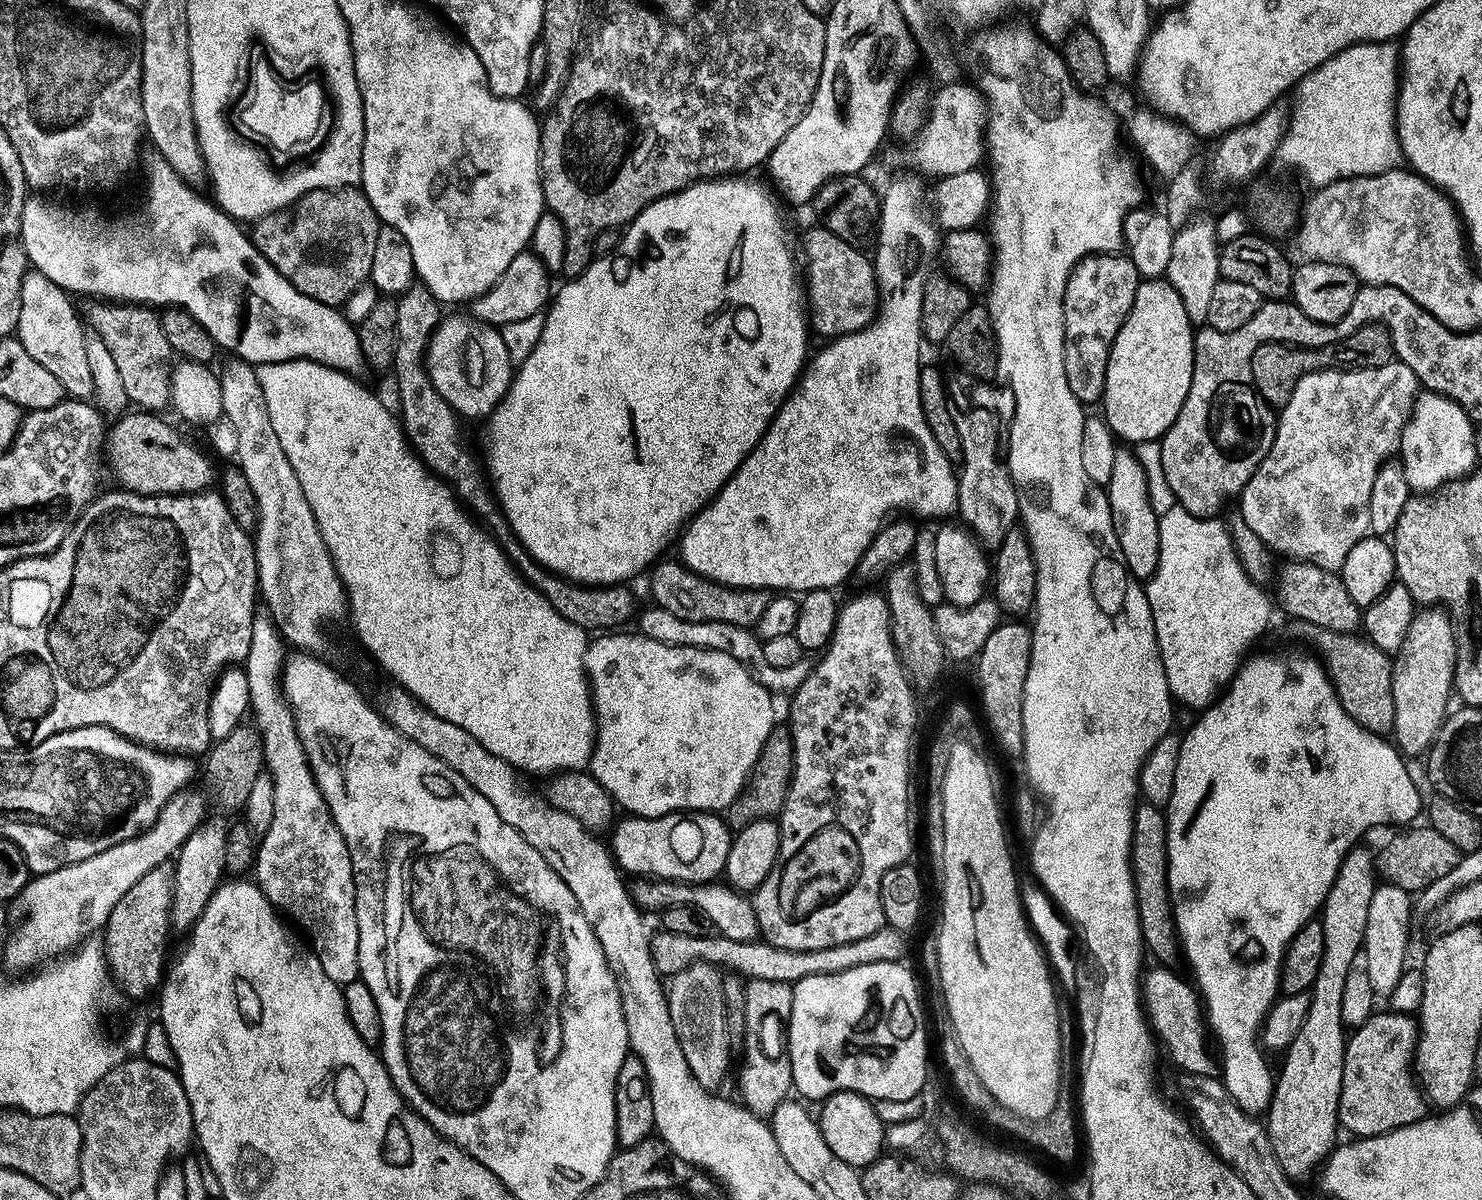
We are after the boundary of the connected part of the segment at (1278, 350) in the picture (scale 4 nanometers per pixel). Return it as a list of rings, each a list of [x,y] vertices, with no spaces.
[[[1363,324],[1338,344],[1329,344],[1328,360],[1320,360],[1321,349],[1298,348],[1290,344],[1263,344],[1254,350],[1252,359],[1252,385],[1269,406],[1283,405],[1286,397],[1302,377],[1311,372],[1329,368],[1377,368],[1392,363],[1396,351],[1392,345],[1392,333],[1382,324]]]

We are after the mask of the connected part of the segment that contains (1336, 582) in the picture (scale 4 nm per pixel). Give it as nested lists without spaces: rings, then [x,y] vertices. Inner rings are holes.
[[[1292,560],[1291,562],[1284,562],[1284,565],[1279,565],[1278,568],[1278,580],[1280,576],[1280,585],[1276,588],[1276,596],[1275,599],[1278,601],[1280,599],[1280,604],[1282,607],[1285,608],[1286,611],[1289,612],[1290,615],[1293,616],[1293,621],[1296,622],[1303,622],[1306,624],[1313,624],[1314,626],[1322,626],[1326,630],[1334,630],[1335,632],[1350,632],[1355,633],[1357,629],[1361,627],[1362,624],[1362,609],[1359,604],[1356,604],[1354,602],[1354,598],[1350,598],[1350,594],[1348,591],[1346,591],[1346,586],[1343,584],[1342,581],[1340,581],[1339,575],[1337,573],[1331,572],[1330,570],[1322,570],[1322,566],[1314,566],[1310,562],[1306,562],[1305,560]]]

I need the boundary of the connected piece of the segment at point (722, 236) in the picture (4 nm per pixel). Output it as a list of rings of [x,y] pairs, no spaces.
[[[717,178],[715,180],[701,180],[695,184],[684,188],[680,192],[675,192],[669,196],[663,196],[648,204],[640,213],[632,219],[631,224],[623,229],[624,237],[620,240],[620,245],[613,250],[609,256],[600,256],[591,261],[588,269],[581,276],[569,279],[568,284],[560,288],[560,293],[555,293],[554,299],[547,305],[546,315],[543,317],[544,325],[540,328],[540,337],[536,340],[536,345],[528,352],[528,357],[524,361],[519,361],[512,377],[512,385],[508,387],[508,392],[500,400],[500,404],[483,421],[484,424],[484,452],[482,451],[482,463],[486,469],[487,479],[495,495],[497,505],[504,518],[512,530],[513,536],[524,551],[541,564],[549,572],[554,572],[558,576],[563,576],[566,580],[572,580],[575,584],[586,584],[589,586],[603,586],[605,584],[624,584],[631,576],[636,576],[639,572],[647,573],[665,555],[668,543],[677,539],[678,533],[683,529],[692,517],[697,516],[707,504],[711,504],[713,498],[722,490],[722,486],[738,470],[738,466],[754,450],[754,446],[766,434],[770,422],[776,417],[776,412],[784,405],[784,399],[788,393],[796,387],[796,381],[800,378],[800,373],[806,367],[809,359],[808,336],[810,337],[810,321],[806,315],[806,292],[802,287],[802,280],[796,277],[796,264],[792,261],[792,252],[788,249],[788,244],[784,241],[784,220],[780,217],[780,208],[768,197],[768,192],[756,180],[752,178]]]

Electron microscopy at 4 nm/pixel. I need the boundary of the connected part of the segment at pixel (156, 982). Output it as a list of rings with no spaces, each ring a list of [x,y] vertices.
[[[171,863],[159,864],[150,870],[150,874],[142,874],[122,898],[110,910],[110,918],[106,921],[102,929],[102,947],[104,957],[108,963],[108,971],[119,991],[124,992],[134,999],[140,1000],[143,996],[148,996],[157,991],[162,983],[162,977],[166,972],[166,960],[164,964],[164,943],[168,940],[170,925],[172,922],[172,891],[174,890],[175,867]]]

